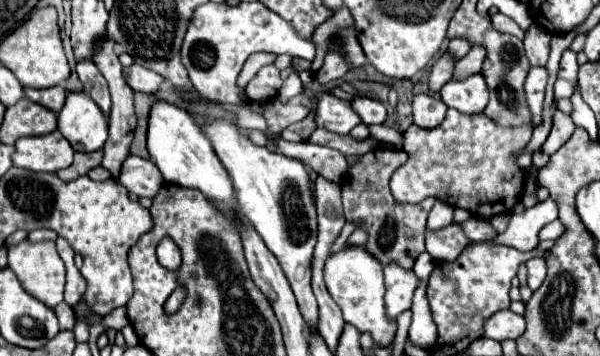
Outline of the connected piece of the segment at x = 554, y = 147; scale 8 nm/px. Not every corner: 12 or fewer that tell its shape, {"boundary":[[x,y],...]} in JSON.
{"boundary":[[554,113],[554,125],[542,151],[548,155],[572,137],[576,125],[572,117]]}

